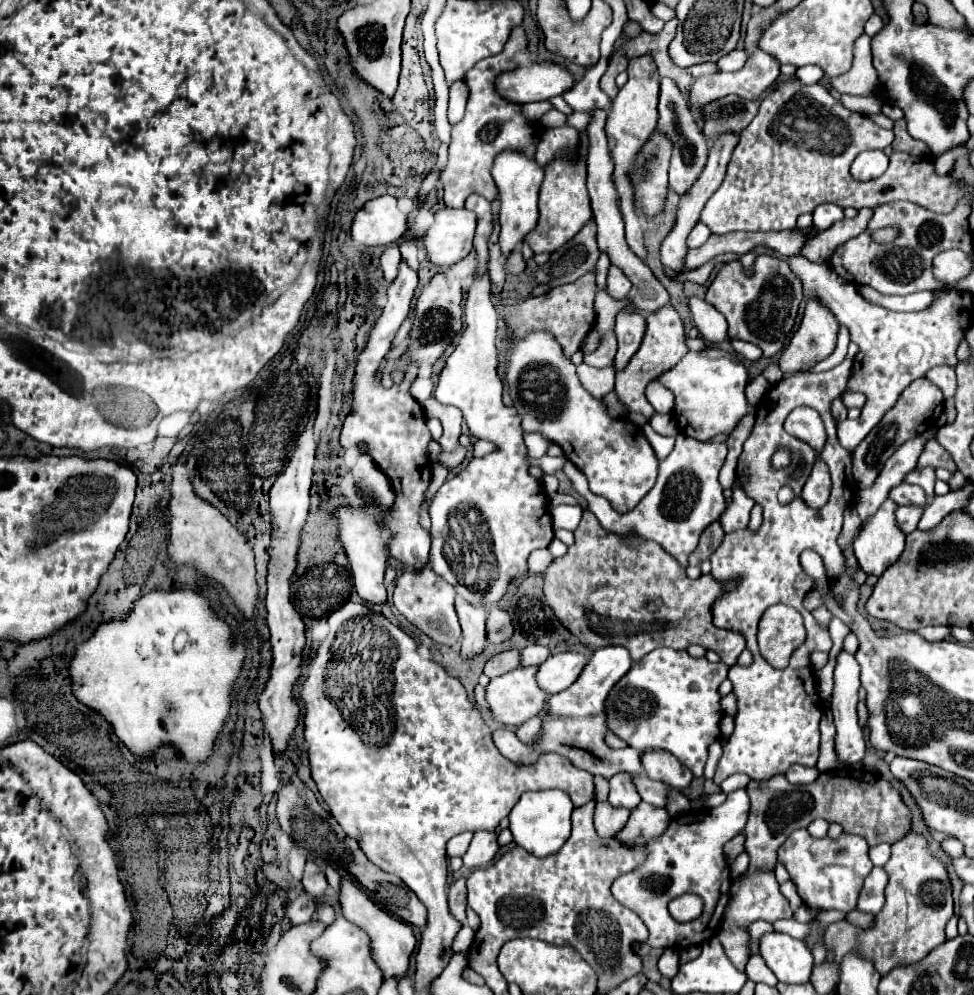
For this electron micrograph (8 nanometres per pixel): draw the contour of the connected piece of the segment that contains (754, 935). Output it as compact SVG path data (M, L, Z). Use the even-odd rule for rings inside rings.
M756 920L752 924L748 924L748 934L750 934L750 950L756 952L758 950L758 940L760 940L760 934L766 934L766 932L772 932L772 924L764 922L764 920Z

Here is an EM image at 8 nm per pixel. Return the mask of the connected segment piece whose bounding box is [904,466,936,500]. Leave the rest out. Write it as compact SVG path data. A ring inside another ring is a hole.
M916 466L916 468L904 478L904 482L908 482L908 484L918 484L918 486L922 486L924 492L926 492L926 496L928 496L928 500L934 498L934 480L936 480L934 468L930 468L930 466L926 466L926 468Z

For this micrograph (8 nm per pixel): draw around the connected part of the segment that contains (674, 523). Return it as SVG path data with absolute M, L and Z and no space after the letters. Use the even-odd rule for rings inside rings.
M684 434L676 436L676 446L666 460L660 462L658 480L654 488L646 494L646 498L630 512L618 514L610 502L602 496L596 496L588 490L588 482L584 474L572 464L566 462L564 474L572 480L574 488L586 498L588 510L600 520L600 524L616 534L636 532L646 540L658 542L668 554L672 554L682 566L688 566L688 554L696 548L700 532L726 508L726 500L722 494L722 486L718 482L718 472L726 458L726 444L724 442L700 442L688 438Z

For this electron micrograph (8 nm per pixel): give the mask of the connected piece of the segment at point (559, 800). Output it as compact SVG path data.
M562 790L524 792L508 816L514 842L534 856L550 856L550 854L558 852L570 836L572 810L574 810L574 806L572 806L568 794Z

